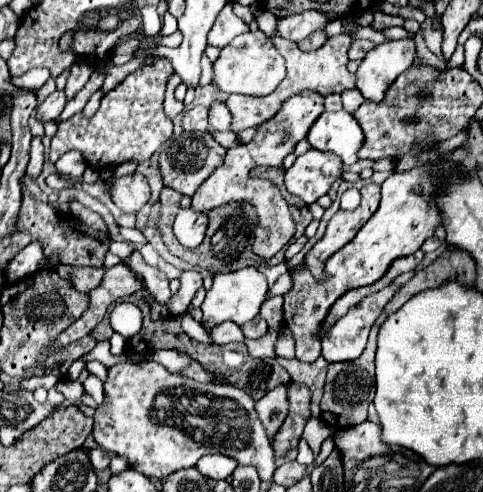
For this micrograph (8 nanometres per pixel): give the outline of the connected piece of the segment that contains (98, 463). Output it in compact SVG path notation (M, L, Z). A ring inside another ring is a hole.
M89 450L89 458L95 470L105 470L109 466L109 454L103 450Z

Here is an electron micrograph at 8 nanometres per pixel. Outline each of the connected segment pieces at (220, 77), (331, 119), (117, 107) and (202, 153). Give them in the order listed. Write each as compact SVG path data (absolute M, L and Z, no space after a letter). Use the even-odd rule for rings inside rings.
M261 30L245 32L233 38L221 50L221 56L213 64L213 86L225 94L267 96L281 84L283 78L285 78L285 60L273 46L273 40Z
M345 110L323 112L311 126L307 140L321 152L331 152L343 160L343 164L355 164L357 152L363 146L363 130L353 114Z
M157 58L153 66L145 66L129 74L115 90L103 96L99 110L91 118L79 112L59 124L59 130L51 140L49 160L57 162L57 158L69 150L81 152L87 164L95 170L119 166L129 160L149 160L171 138L173 132L173 122L163 112L163 94L171 74L173 68L167 58Z
M183 132L177 140L171 140L171 144L163 146L159 150L159 172L163 178L163 186L183 194L183 196L193 196L193 192L207 180L207 176L213 174L213 170L223 162L225 152L221 152L221 144L217 144L213 138L209 138L207 132Z

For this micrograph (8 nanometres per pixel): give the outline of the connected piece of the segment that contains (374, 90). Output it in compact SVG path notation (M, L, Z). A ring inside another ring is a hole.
M389 40L371 50L357 70L357 90L369 102L381 102L395 78L405 72L415 58L415 40Z

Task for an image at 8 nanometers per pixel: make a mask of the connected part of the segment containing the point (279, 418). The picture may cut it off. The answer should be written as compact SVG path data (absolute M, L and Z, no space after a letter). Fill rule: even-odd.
M285 384L279 386L279 388L273 388L271 392L267 392L267 394L255 404L257 414L259 414L261 422L263 422L269 438L271 438L271 436L279 430L279 426L283 424L283 420L285 420L285 416L287 416L287 406L289 406L289 404L287 404L287 388L285 388Z

